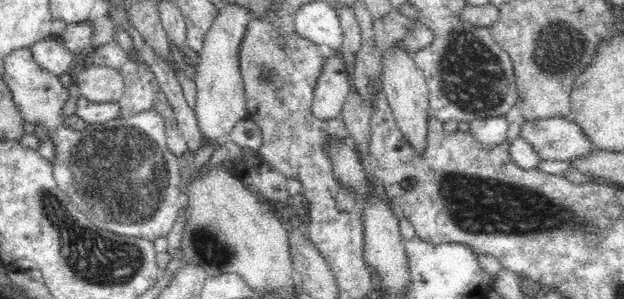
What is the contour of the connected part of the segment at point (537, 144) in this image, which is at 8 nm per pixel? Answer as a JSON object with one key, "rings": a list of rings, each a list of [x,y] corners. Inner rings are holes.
{"rings":[[[569,118],[527,121],[521,127],[520,136],[543,161],[570,161],[597,150]]]}

